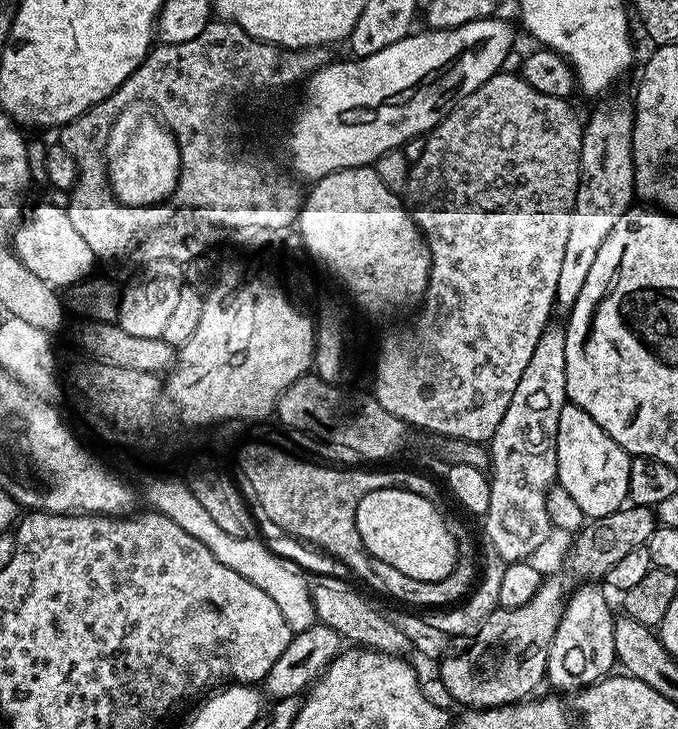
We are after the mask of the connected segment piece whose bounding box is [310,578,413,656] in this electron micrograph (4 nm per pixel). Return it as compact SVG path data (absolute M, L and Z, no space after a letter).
M320 578L311 585L312 605L319 623L328 625L341 639L359 647L368 647L377 652L392 655L409 655L413 651L412 643L398 626L394 626L391 617L382 614L366 597L351 588L347 579Z

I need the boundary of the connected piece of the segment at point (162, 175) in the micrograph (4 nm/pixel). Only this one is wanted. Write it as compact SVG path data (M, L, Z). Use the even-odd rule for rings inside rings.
M132 106L120 113L116 124L108 136L106 145L108 162L108 182L123 204L128 206L148 206L168 199L180 180L180 147L171 128L148 106Z

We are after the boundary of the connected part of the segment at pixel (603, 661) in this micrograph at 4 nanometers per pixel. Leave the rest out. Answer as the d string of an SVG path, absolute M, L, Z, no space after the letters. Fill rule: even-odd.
M592 582L581 583L571 593L564 617L560 619L554 632L554 642L548 655L546 680L549 685L552 683L556 687L553 689L561 693L571 694L588 687L589 684L596 684L617 667L614 611L612 612L607 598L604 597L605 589L601 588Z

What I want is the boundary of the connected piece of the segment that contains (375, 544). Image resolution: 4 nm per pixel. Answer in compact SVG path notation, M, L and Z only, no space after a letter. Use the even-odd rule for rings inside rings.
M379 488L358 502L357 528L373 560L384 560L411 578L429 584L446 578L458 559L458 536L448 529L441 509L410 490Z

